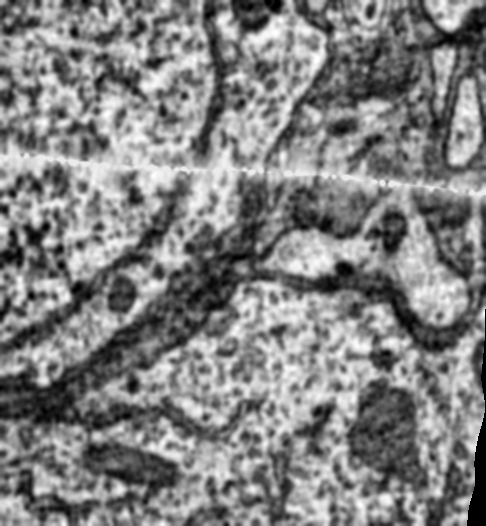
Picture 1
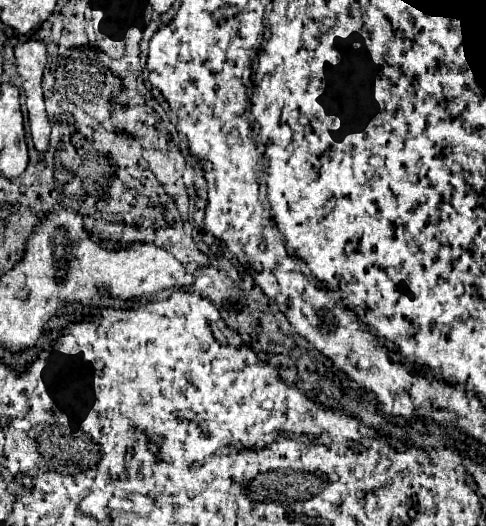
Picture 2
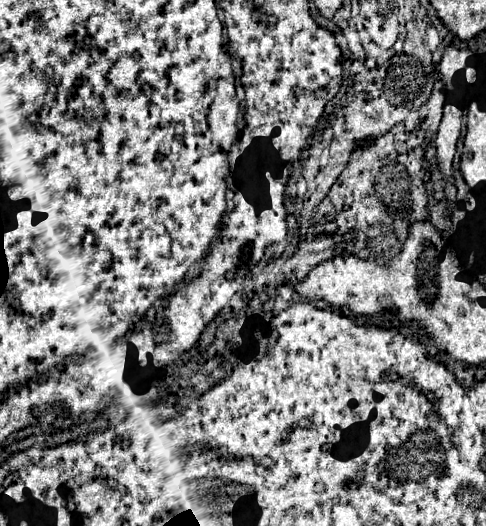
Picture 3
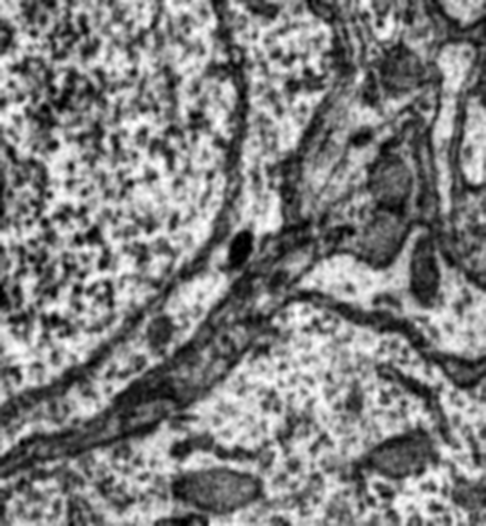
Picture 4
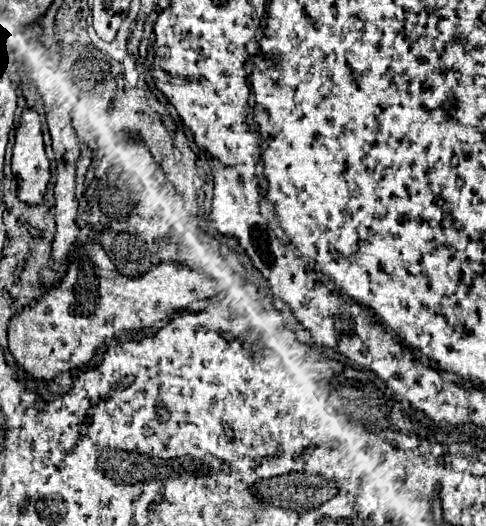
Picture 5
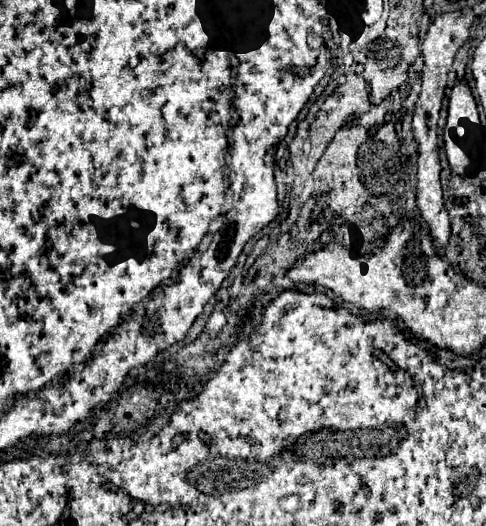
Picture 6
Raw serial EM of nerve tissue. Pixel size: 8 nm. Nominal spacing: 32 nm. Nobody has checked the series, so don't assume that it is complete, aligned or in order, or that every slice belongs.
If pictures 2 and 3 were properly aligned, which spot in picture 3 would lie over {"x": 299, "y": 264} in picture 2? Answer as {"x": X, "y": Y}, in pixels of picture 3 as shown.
{"x": 189, "y": 272}

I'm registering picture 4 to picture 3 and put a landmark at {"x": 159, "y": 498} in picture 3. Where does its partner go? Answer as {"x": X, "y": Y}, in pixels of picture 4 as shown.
{"x": 161, "y": 506}

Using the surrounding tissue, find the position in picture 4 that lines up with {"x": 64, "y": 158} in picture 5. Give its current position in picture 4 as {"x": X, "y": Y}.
{"x": 441, "y": 148}

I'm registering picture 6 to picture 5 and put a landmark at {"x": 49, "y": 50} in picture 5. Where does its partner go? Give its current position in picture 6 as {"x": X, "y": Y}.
{"x": 425, "y": 28}

